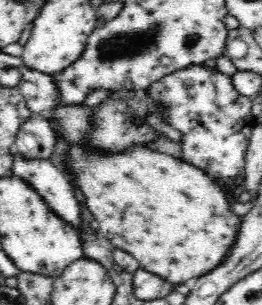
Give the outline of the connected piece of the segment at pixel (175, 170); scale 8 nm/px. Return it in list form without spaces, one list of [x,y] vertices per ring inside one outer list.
[[[85,103],[59,105],[52,109],[48,121],[56,139],[67,143],[64,160],[58,166],[68,176],[74,189],[81,191],[82,205],[99,225],[98,234],[116,249],[131,254],[145,271],[172,284],[181,284],[191,277],[198,278],[217,267],[234,244],[241,217],[229,212],[230,202],[219,190],[216,179],[207,177],[203,170],[180,158],[150,150],[145,144],[133,144],[118,152],[103,152],[93,148],[90,135],[96,129],[93,113],[93,106]]]

